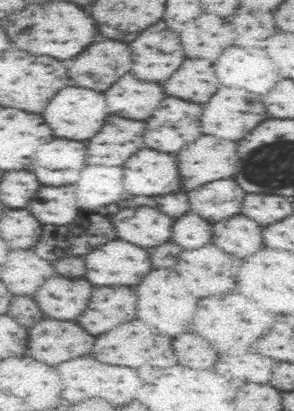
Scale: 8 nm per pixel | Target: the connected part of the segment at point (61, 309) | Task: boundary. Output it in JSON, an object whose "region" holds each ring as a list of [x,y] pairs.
{"region":[[[58,273],[44,282],[36,301],[40,303],[42,311],[60,321],[74,321],[80,317],[80,313],[88,307],[88,301],[92,297],[92,285],[84,279],[64,279]]]}

